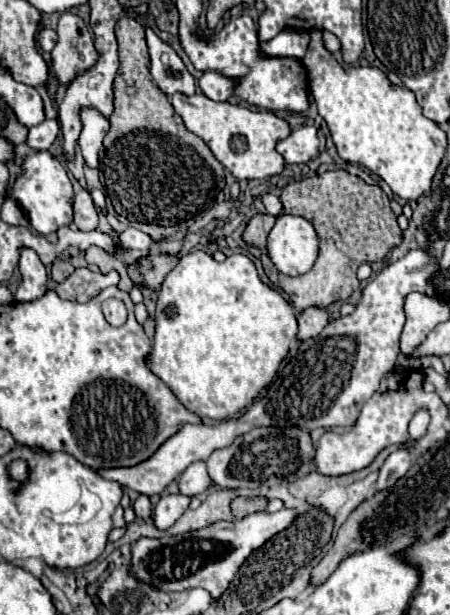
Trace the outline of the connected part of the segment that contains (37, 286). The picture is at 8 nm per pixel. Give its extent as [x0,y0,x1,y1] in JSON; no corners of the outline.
[16,247,48,301]

